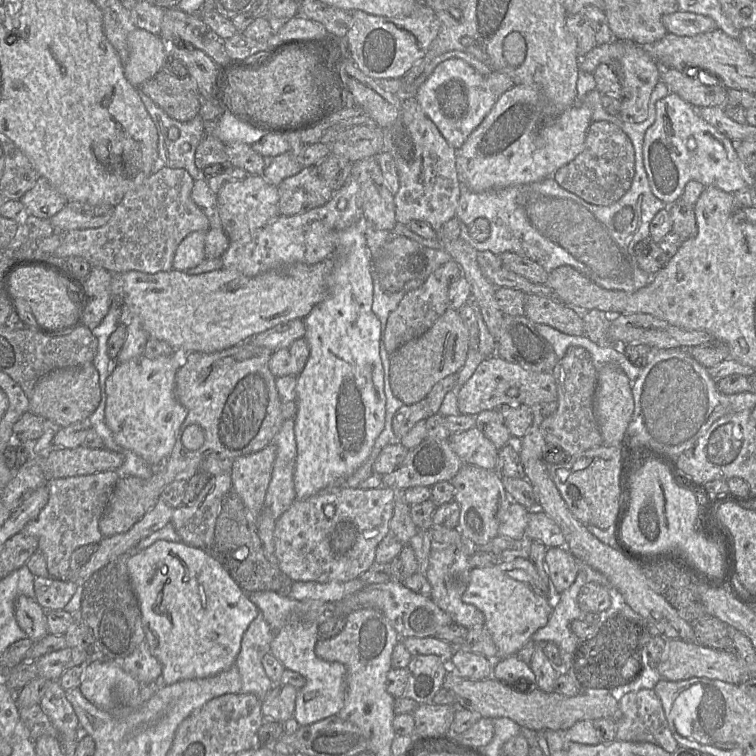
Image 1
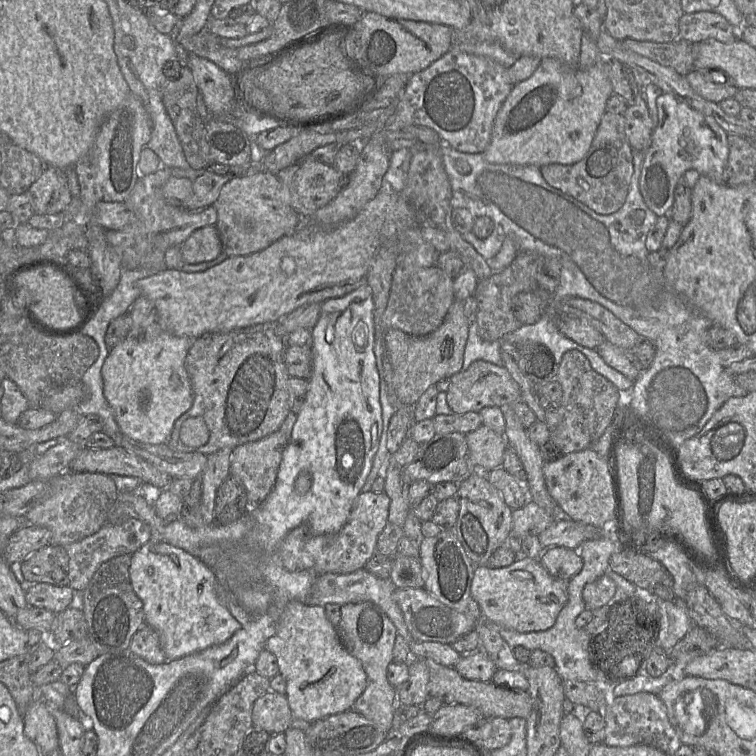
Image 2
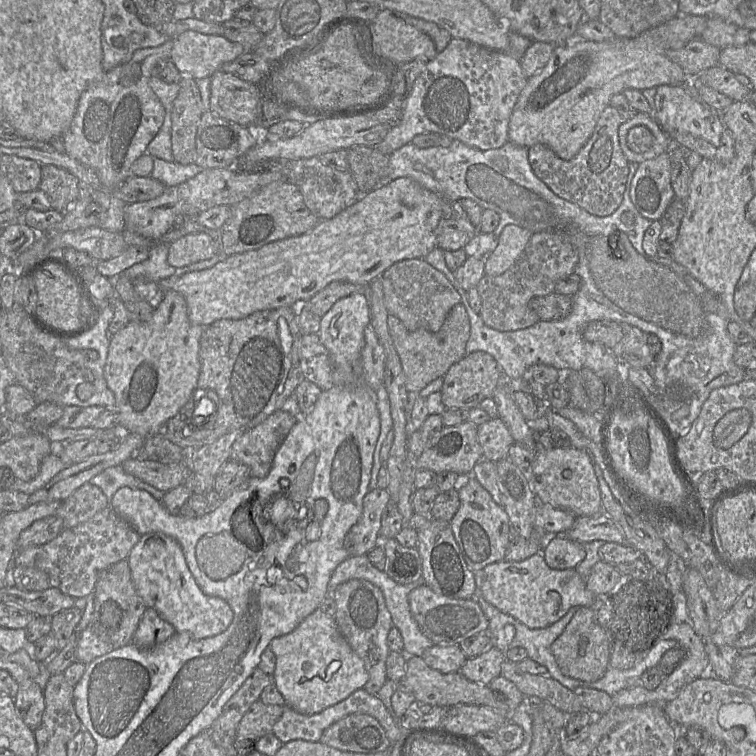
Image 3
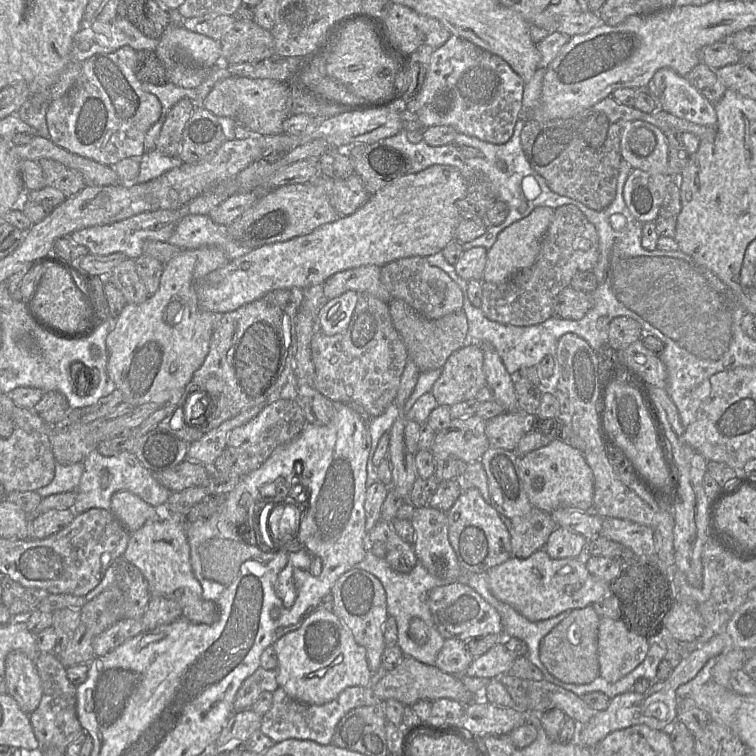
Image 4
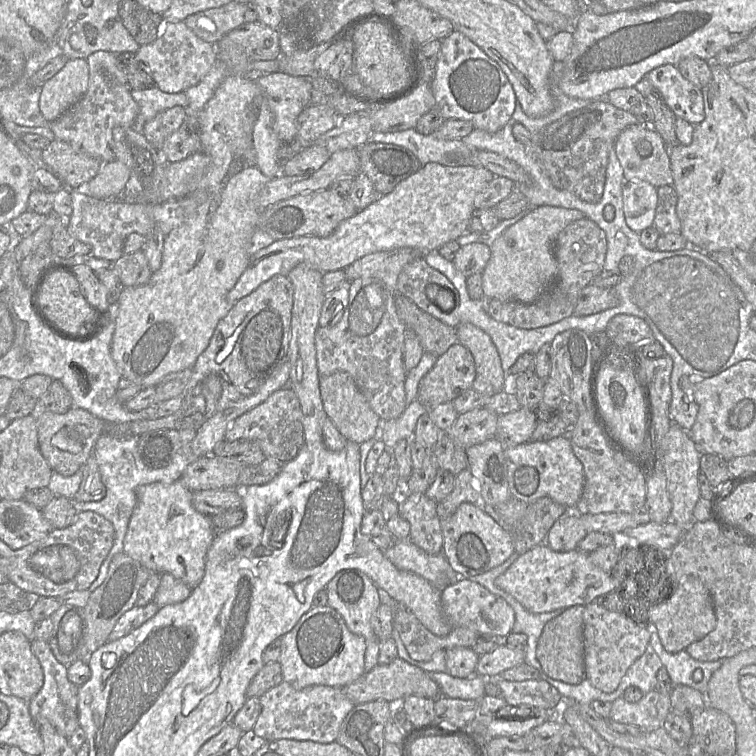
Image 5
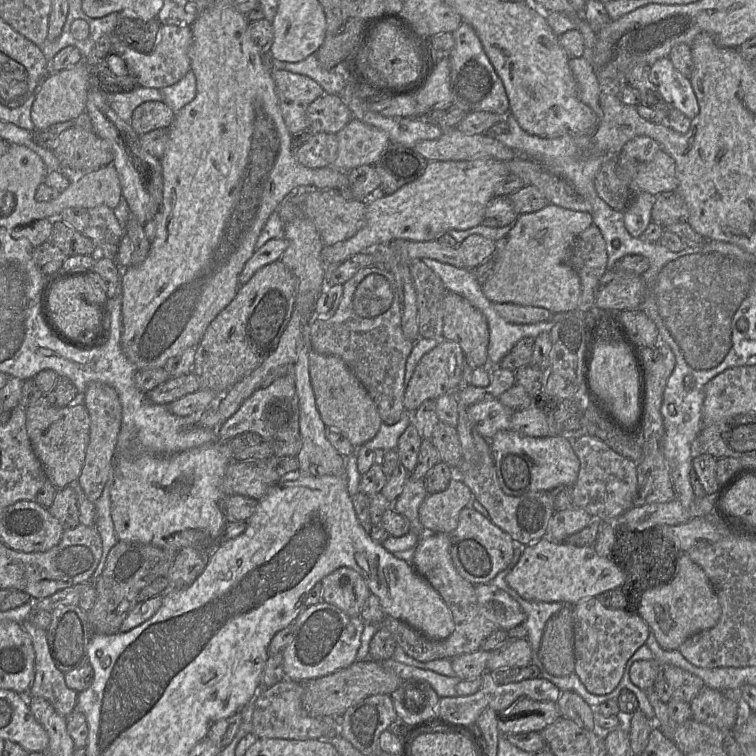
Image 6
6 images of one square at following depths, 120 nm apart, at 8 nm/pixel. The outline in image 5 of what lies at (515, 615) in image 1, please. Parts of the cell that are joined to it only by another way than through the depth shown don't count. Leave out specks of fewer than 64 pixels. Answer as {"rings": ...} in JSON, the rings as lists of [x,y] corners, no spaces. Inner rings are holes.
{"rings":[[[542,543],[526,553],[495,579],[495,585],[513,596],[526,610],[545,613],[575,605],[586,606],[599,596],[618,590],[618,582],[611,573],[594,565],[589,553],[579,549],[556,552]]]}

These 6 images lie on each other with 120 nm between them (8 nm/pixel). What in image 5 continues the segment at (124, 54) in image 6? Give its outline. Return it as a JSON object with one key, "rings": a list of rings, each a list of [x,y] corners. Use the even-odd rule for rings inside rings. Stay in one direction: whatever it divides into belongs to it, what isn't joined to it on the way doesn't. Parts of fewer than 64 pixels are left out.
{"rings":[[[166,20],[159,37],[141,46],[135,54],[142,68],[152,76],[155,86],[167,93],[184,92],[198,84],[218,60],[216,45],[200,39],[184,21],[179,20]]]}

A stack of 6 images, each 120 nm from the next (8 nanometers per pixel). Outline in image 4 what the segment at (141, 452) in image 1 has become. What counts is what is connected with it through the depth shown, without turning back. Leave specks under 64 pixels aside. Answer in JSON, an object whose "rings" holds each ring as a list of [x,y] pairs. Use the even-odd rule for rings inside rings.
{"rings":[[[214,246],[182,249],[163,266],[157,292],[140,304],[127,303],[116,318],[114,329],[106,338],[107,371],[116,388],[124,394],[124,401],[135,407],[156,403],[161,407],[175,407],[181,400],[194,372],[203,364],[211,344],[216,323],[222,314],[202,309],[198,303],[195,284],[209,273],[223,267],[229,259]]]}

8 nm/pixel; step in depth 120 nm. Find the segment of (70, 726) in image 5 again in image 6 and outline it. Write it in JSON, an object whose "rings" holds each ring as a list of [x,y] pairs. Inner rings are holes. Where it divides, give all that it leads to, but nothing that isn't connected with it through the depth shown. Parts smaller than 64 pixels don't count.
{"rings":[[[29,619],[21,626],[30,636],[35,653],[35,677],[27,695],[47,700],[59,715],[66,718],[77,705],[78,692],[67,687],[65,674],[55,666],[46,630],[34,626]]]}

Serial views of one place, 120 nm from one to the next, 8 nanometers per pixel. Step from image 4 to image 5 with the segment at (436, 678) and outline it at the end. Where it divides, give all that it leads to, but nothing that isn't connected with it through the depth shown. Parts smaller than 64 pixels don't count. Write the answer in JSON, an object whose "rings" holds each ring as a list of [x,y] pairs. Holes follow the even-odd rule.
{"rings":[[[398,657],[389,664],[376,665],[372,670],[365,672],[356,681],[342,687],[342,689],[355,705],[375,700],[385,700],[397,704],[410,695],[432,699],[436,699],[441,695],[438,684],[429,677],[426,671]]]}

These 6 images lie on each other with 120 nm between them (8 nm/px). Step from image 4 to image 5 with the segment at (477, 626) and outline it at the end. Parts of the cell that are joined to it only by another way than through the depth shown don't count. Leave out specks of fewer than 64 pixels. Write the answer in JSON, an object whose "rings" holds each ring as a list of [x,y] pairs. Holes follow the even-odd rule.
{"rings":[[[459,579],[445,587],[441,593],[441,605],[443,615],[452,628],[465,627],[478,635],[496,635],[505,638],[512,632],[515,622],[512,607],[503,598],[471,580]]]}

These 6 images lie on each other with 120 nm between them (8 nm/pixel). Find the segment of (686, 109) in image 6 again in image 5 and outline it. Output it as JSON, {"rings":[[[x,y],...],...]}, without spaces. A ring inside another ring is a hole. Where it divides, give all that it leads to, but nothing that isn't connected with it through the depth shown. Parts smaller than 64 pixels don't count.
{"rings":[[[661,65],[645,77],[659,90],[666,104],[678,118],[693,125],[698,125],[704,120],[704,99],[701,89],[685,79],[676,65]]]}

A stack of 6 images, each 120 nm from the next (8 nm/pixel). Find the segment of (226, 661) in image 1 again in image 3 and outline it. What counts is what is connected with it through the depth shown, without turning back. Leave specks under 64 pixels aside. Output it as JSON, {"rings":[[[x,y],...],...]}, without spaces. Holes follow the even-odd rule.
{"rings":[[[152,532],[141,536],[127,558],[132,582],[147,607],[155,609],[172,624],[176,632],[187,632],[195,639],[213,637],[224,632],[234,614],[222,598],[205,594],[188,568],[180,544],[173,538]]]}

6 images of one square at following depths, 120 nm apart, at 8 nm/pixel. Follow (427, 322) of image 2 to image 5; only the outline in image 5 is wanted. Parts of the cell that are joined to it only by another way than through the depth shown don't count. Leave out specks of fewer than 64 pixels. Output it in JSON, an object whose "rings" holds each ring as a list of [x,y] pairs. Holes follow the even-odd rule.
{"rings":[[[423,257],[417,258],[403,267],[398,276],[396,293],[405,296],[421,310],[443,323],[443,313],[453,308],[456,311],[459,303],[459,293],[454,285],[445,275],[429,266]]]}

